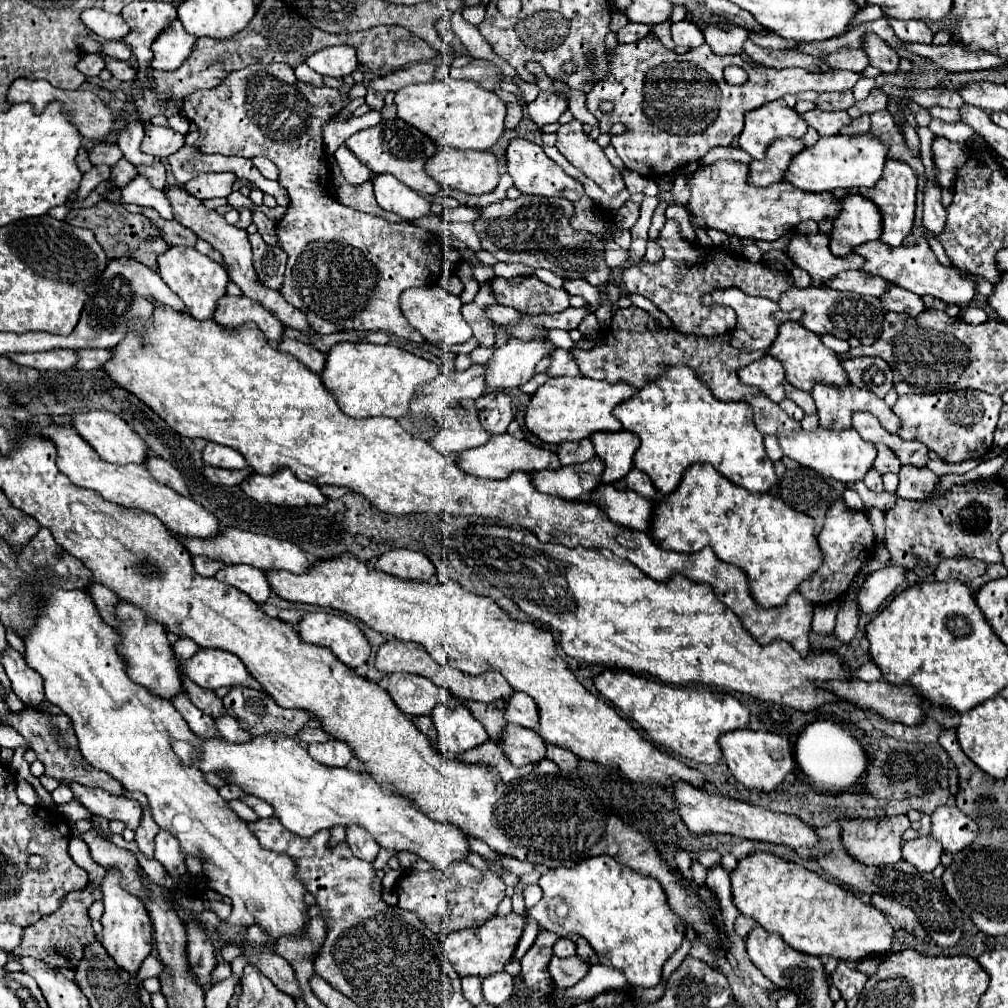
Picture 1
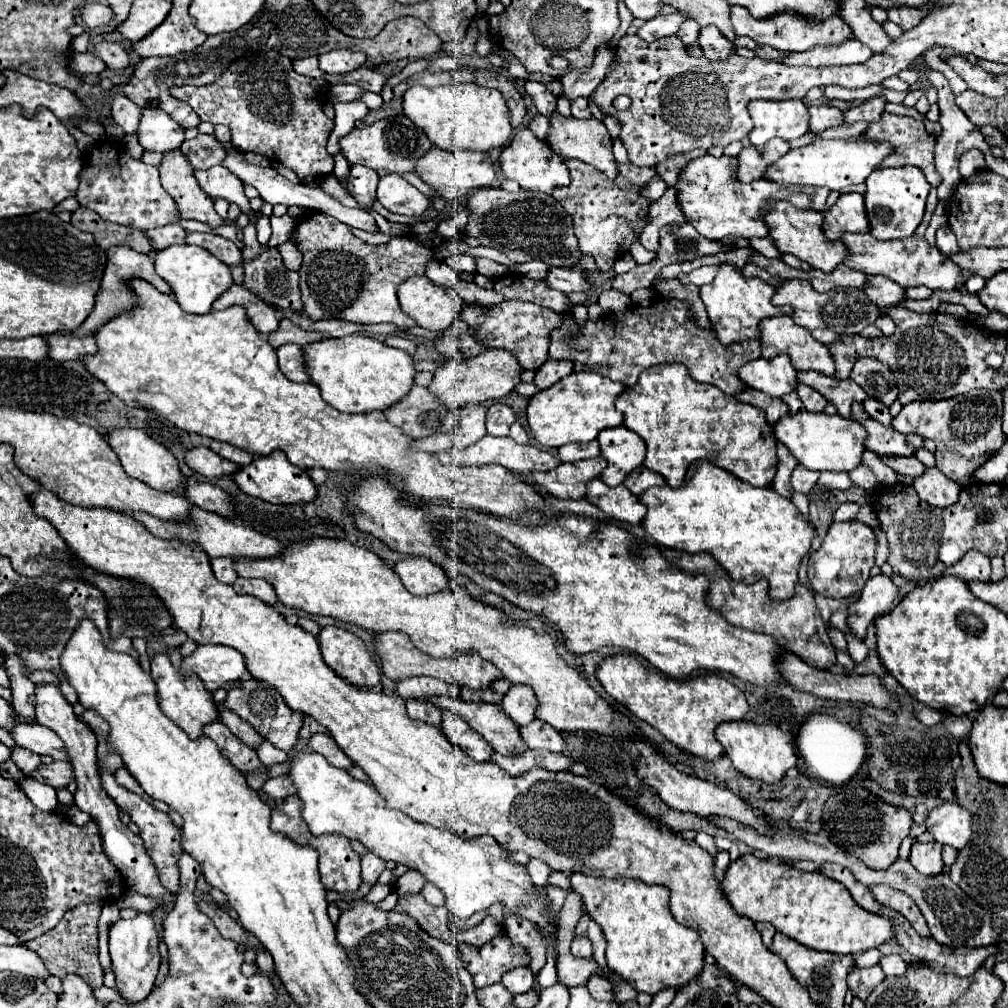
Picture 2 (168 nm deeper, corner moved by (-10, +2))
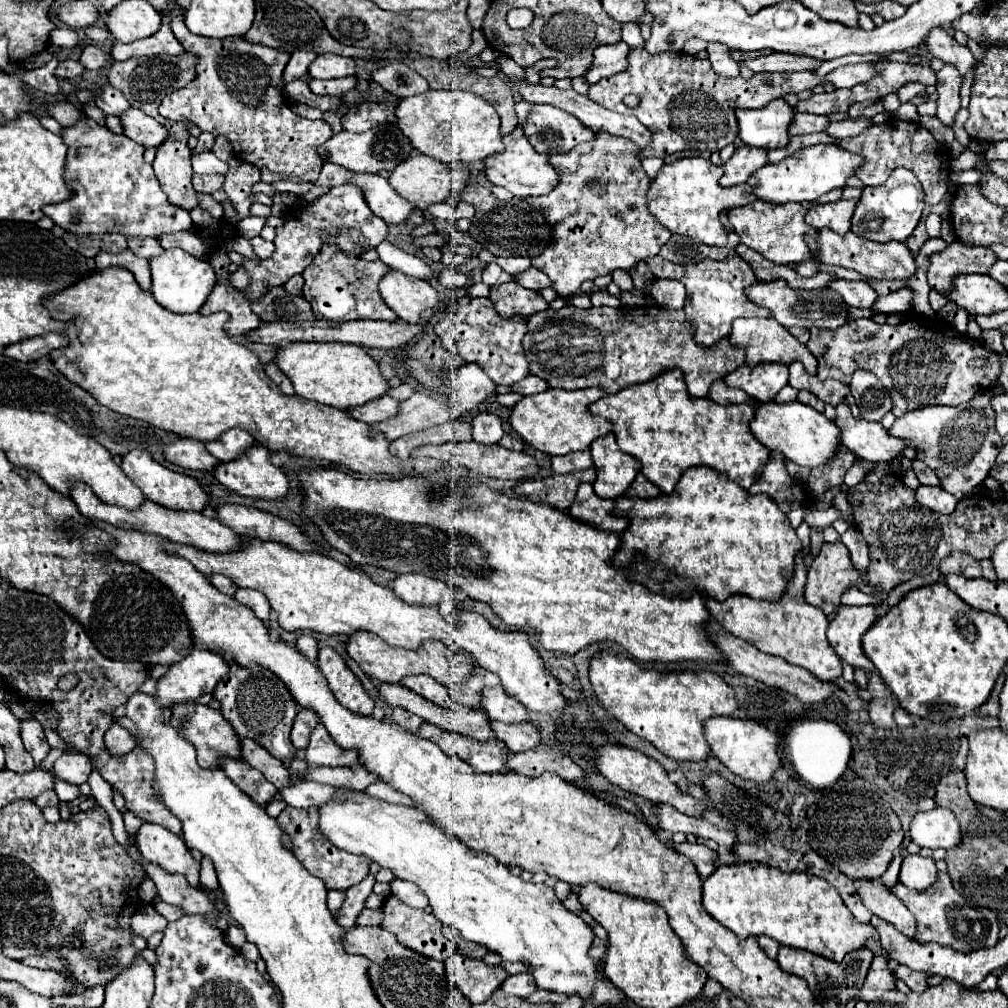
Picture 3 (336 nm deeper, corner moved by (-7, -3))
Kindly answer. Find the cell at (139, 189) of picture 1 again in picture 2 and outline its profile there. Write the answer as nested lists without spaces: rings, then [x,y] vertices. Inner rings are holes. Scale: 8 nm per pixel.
[[[108,138],[98,140],[88,152],[84,152],[84,166],[80,170],[80,188],[76,192],[76,200],[82,208],[96,212],[102,220],[140,230],[152,230],[164,224],[180,222],[176,202],[160,186],[158,168],[132,158],[122,142]]]

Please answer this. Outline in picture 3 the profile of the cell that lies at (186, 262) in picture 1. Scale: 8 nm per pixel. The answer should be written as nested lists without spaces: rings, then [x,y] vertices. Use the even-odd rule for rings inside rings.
[[[167,249],[165,253],[149,259],[151,265],[151,277],[153,277],[153,297],[159,305],[173,313],[197,313],[201,305],[207,301],[207,297],[213,291],[213,285],[217,285],[217,277],[209,261],[197,259],[195,255],[183,251],[183,249]]]

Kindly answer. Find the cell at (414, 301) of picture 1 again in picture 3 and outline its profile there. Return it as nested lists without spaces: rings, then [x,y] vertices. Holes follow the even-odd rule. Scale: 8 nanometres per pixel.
[[[391,269],[379,283],[383,301],[407,323],[421,323],[421,313],[443,307],[443,295],[427,281],[405,277]]]

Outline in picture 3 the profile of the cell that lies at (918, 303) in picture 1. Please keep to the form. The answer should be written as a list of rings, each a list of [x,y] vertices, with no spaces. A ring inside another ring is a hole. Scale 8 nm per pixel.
[[[837,279],[833,281],[833,285],[829,285],[829,289],[837,291],[851,307],[871,307],[877,301],[877,291],[867,283],[867,281],[845,281],[845,279]]]

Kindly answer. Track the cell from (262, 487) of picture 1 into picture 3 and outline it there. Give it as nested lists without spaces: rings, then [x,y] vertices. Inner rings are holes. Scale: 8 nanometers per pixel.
[[[253,445],[241,461],[229,461],[229,465],[219,465],[215,477],[227,489],[253,499],[285,499],[289,495],[289,477],[271,463],[271,453]]]

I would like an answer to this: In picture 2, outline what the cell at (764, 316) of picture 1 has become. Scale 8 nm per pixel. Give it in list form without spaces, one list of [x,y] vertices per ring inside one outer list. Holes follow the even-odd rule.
[[[720,264],[714,282],[700,288],[700,298],[706,306],[712,330],[714,330],[716,338],[720,340],[720,344],[728,346],[734,342],[742,342],[746,338],[758,338],[758,324],[762,318],[792,314],[792,308],[788,308],[788,306],[780,306],[780,308],[772,306],[772,302],[770,302],[772,292],[774,292],[774,288],[768,282],[764,282],[756,276],[754,278],[742,276],[738,266],[734,266],[734,264]]]

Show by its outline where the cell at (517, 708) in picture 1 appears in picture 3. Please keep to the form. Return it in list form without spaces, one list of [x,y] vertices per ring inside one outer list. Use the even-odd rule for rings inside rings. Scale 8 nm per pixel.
[[[495,685],[493,689],[485,689],[481,707],[485,709],[491,721],[503,721],[503,723],[527,723],[529,721],[527,709],[517,699],[509,697],[509,693],[505,693],[501,685]]]

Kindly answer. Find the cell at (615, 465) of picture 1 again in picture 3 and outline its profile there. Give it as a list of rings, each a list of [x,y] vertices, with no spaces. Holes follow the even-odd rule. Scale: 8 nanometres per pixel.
[[[613,433],[595,439],[591,445],[591,455],[597,469],[593,489],[603,499],[617,499],[623,495],[633,477],[639,473],[637,459],[619,449]]]

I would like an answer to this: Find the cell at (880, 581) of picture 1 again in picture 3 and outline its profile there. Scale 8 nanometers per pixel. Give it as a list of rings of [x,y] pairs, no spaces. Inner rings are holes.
[[[845,607],[837,613],[837,617],[829,623],[827,639],[835,653],[845,659],[853,667],[861,667],[865,671],[873,671],[873,663],[863,653],[861,637],[869,631],[869,627],[877,621],[877,607]]]

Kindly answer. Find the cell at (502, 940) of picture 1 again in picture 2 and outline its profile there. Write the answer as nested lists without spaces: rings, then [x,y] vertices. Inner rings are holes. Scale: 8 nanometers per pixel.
[[[506,934],[496,936],[490,944],[482,948],[458,944],[456,952],[460,952],[460,960],[464,968],[472,974],[476,988],[496,984],[500,982],[504,972],[530,964],[530,956],[526,956],[524,948],[514,946]]]

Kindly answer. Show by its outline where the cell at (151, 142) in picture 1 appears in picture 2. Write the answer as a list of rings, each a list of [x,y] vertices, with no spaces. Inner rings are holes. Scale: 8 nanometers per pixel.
[[[142,110],[138,140],[144,150],[170,152],[184,142],[184,130],[164,110]]]

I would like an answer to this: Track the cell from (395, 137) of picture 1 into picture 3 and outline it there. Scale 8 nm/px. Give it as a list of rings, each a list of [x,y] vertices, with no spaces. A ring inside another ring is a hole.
[[[393,123],[379,125],[375,129],[369,129],[365,133],[351,133],[351,131],[341,131],[333,135],[329,141],[319,145],[317,149],[325,161],[333,161],[349,171],[355,173],[379,173],[379,171],[393,171],[399,163],[411,157],[415,147],[411,141],[401,133],[401,129]]]

